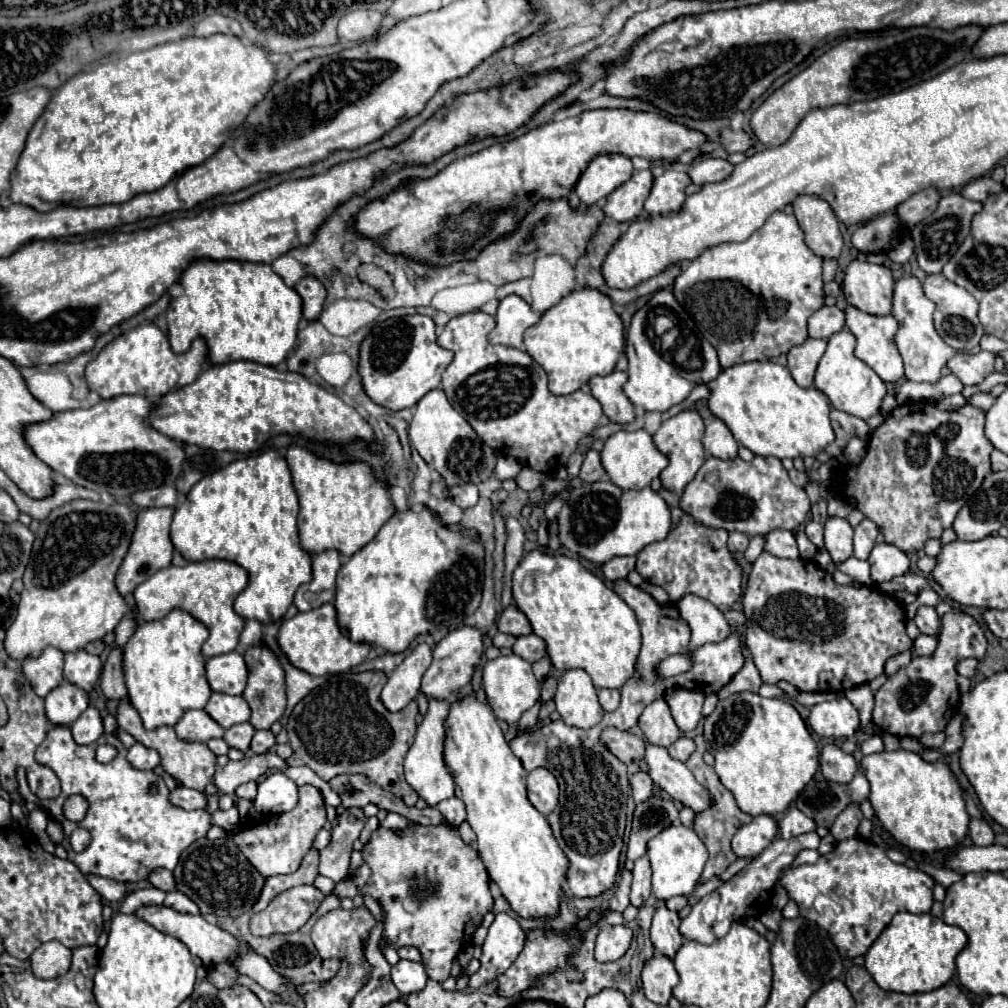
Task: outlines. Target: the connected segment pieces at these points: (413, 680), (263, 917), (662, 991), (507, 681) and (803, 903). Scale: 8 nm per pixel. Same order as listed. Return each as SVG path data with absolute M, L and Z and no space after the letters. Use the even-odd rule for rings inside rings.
M419 643L403 659L403 663L391 673L381 693L381 701L389 711L399 711L411 699L417 697L421 687L421 677L431 665L431 661L433 661L433 649L427 643Z
M301 885L277 895L269 907L251 919L253 935L295 933L315 913L323 893L313 885Z
M655 955L645 963L643 969L643 991L645 997L657 1005L667 1005L673 997L673 989L679 983L679 975L673 961L665 955Z
M515 653L499 655L497 659L487 661L483 667L483 689L493 713L505 723L517 723L523 711L527 711L539 699L539 683L531 673L531 663Z
M859 837L839 841L831 853L821 855L813 865L785 869L781 883L787 889L789 897L799 905L801 915L805 919L811 919L813 923L819 923L819 927L823 927L831 935L831 939L835 939L835 947L839 947L839 953L847 959L865 955L873 941L883 933L883 929L889 927L895 913L929 913L935 901L935 881L927 873L893 863L883 849ZM821 893L829 895L835 903L841 905L841 911L837 915L821 917L815 911L813 901Z

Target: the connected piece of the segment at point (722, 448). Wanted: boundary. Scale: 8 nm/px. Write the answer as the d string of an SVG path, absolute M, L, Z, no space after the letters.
M713 419L711 425L707 425L703 435L703 447L709 455L717 459L735 459L739 443L735 441L733 433L721 419Z

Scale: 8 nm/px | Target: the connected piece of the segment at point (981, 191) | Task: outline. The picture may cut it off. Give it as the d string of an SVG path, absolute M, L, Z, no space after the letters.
M981 177L981 179L975 179L975 181L967 183L961 189L961 195L965 195L967 199L973 199L973 201L983 201L983 199L987 199L987 195L999 193L1003 189L1005 187L1001 183L997 183L997 181L993 181L991 177Z

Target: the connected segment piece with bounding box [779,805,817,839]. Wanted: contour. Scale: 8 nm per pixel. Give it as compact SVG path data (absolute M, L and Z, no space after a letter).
M789 807L785 811L785 817L781 819L779 823L781 831L783 831L783 839L791 839L791 837L797 837L797 835L803 835L803 833L809 833L809 831L815 831L815 821L813 819L807 819L807 815L803 815L797 807Z

